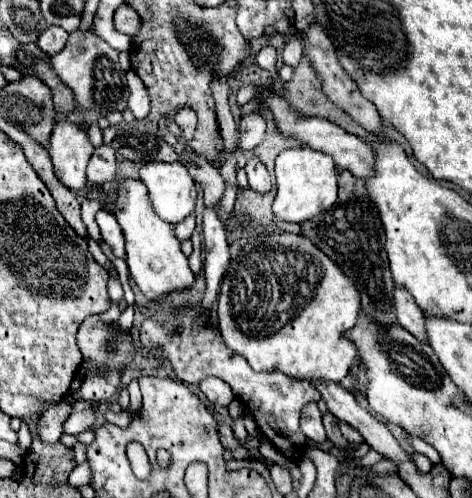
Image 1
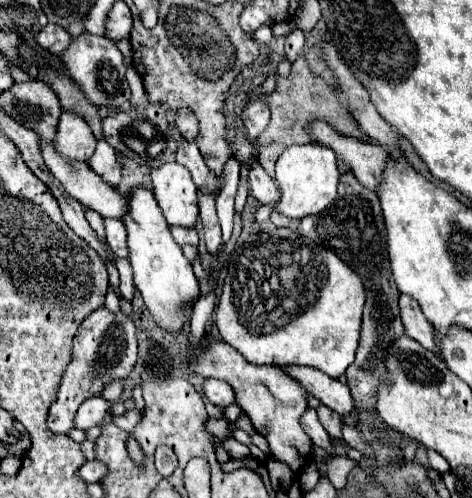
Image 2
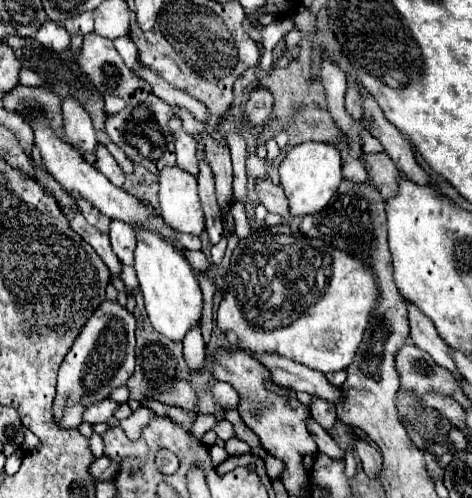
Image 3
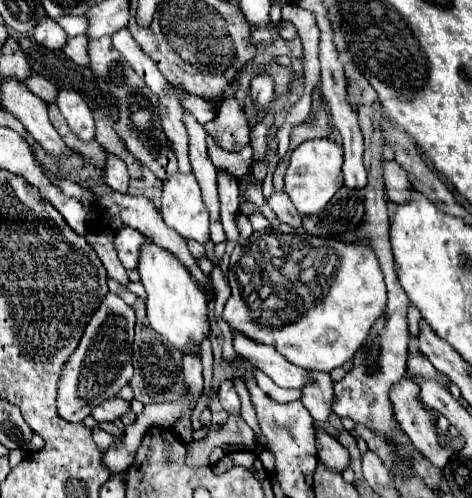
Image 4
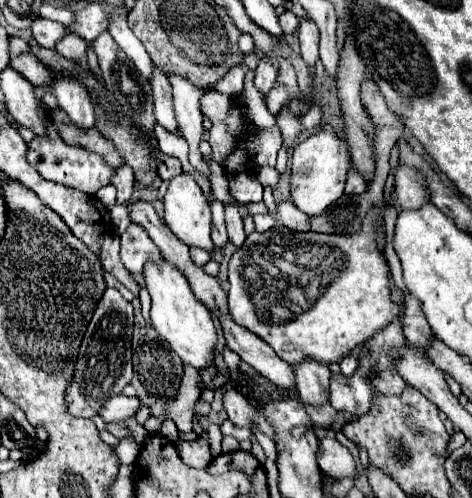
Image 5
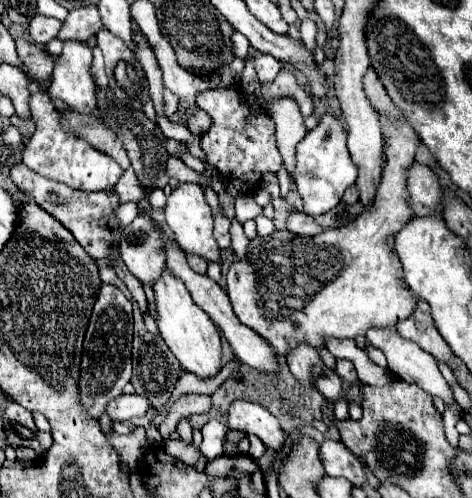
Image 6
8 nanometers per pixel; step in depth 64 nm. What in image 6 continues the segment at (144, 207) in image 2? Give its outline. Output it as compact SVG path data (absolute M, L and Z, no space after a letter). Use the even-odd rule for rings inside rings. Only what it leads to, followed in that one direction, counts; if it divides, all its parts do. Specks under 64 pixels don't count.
M166 272L156 284L154 284L154 296L156 296L156 308L158 308L158 328L160 336L172 350L172 354L180 360L182 368L186 372L196 374L198 378L214 378L222 370L222 344L220 334L216 332L214 322L198 308L186 290L184 282Z

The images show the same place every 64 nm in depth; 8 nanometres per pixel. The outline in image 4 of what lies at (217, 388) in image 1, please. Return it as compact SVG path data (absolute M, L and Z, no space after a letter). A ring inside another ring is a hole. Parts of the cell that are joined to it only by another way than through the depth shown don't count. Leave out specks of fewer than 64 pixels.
M230 380L222 382L220 390L218 390L218 398L220 398L220 404L222 408L228 412L228 414L234 414L234 416L240 416L240 398L234 390L234 384Z

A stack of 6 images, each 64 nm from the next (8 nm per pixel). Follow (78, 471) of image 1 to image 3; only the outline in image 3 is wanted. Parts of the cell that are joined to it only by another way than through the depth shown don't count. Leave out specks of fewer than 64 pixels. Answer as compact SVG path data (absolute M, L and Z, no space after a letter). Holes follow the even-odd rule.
M100 456L92 466L90 466L90 474L96 478L96 480L108 480L108 478L114 478L118 474L120 466L110 458L110 456Z

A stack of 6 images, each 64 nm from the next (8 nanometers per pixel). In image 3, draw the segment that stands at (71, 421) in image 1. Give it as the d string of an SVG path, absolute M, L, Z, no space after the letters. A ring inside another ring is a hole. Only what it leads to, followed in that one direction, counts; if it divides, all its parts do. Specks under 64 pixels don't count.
M106 398L106 400L102 400L100 404L92 404L92 406L86 408L84 420L90 422L90 424L96 424L96 422L108 422L108 420L114 416L114 410L116 410L118 406L120 406L118 402Z

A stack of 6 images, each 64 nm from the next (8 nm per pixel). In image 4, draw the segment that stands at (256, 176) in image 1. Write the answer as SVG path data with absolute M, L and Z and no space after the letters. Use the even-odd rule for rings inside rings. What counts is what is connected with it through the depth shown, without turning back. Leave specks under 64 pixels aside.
M286 192L280 194L272 194L270 200L266 200L268 206L276 212L278 220L284 224L290 224L292 228L300 228L302 226L302 214L296 212L296 208L292 206L292 200L288 198Z

